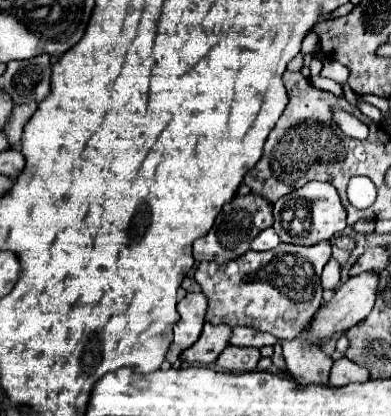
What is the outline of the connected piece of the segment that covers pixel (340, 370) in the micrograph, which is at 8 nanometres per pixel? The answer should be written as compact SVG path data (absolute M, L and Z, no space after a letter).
M347 357L339 359L333 363L333 369L331 369L331 377L329 377L329 385L333 387L343 387L343 385L349 385L349 383L363 383L363 381L369 381L369 371L365 367L359 367L355 365L353 361L349 361Z

